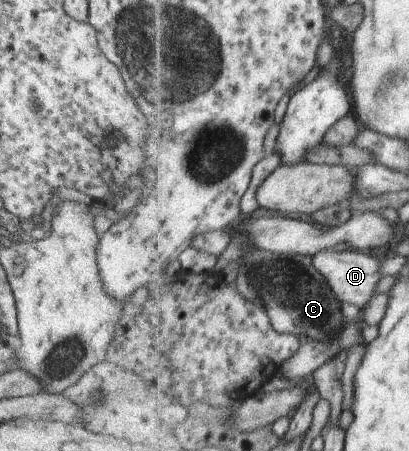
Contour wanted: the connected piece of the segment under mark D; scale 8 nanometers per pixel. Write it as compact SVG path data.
M333 249L321 251L315 256L315 268L325 276L326 281L330 284L331 290L334 290L335 296L342 302L348 302L365 310L366 306L375 296L380 280L384 276L381 274L381 255L357 250L346 250L335 252Z

